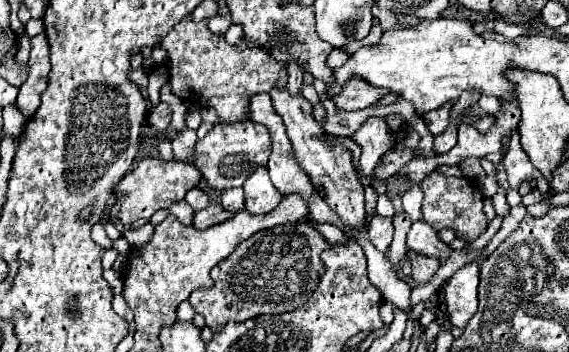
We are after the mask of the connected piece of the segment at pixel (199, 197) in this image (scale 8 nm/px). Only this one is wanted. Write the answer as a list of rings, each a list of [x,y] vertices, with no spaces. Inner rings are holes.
[[[191,188],[191,190],[187,192],[185,200],[189,202],[189,206],[191,206],[193,210],[201,210],[201,208],[207,208],[207,206],[209,206],[209,200],[207,200],[205,192],[199,190],[199,188]]]

